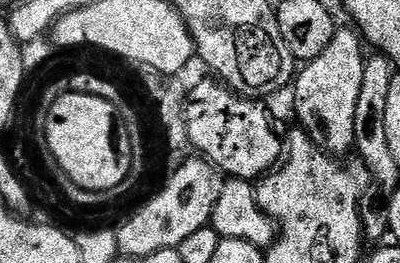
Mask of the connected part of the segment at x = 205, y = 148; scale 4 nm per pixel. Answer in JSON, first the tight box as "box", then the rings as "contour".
{"box":[186,79,284,181],"contour":[[[217,79],[202,80],[189,89],[186,98],[186,121],[188,122],[188,138],[191,149],[201,154],[214,165],[219,173],[236,180],[257,181],[266,175],[283,159],[284,140],[274,133],[274,124],[270,116],[261,108],[261,103],[253,99],[237,95]]]}

